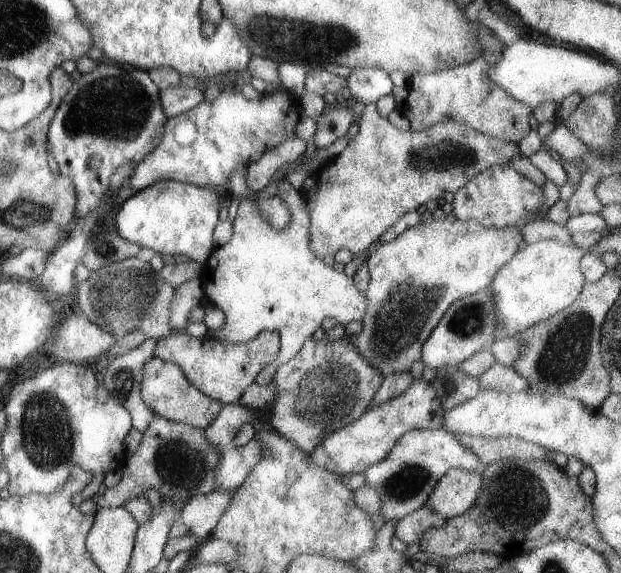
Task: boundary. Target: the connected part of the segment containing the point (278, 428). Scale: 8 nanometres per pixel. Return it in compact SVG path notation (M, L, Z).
M346 334L342 339L332 343L326 339L312 341L310 337L302 349L289 362L282 364L274 374L272 383L277 389L277 396L270 407L268 425L280 436L291 440L304 453L311 454L331 433L356 421L368 409L372 396L380 387L381 373L366 363L359 351L350 343L349 337Z

